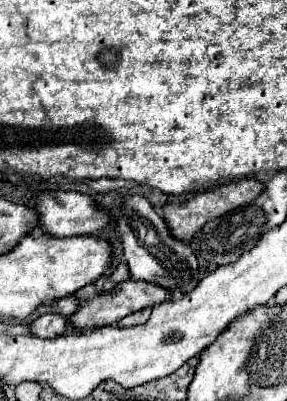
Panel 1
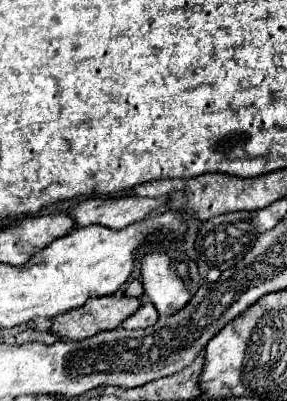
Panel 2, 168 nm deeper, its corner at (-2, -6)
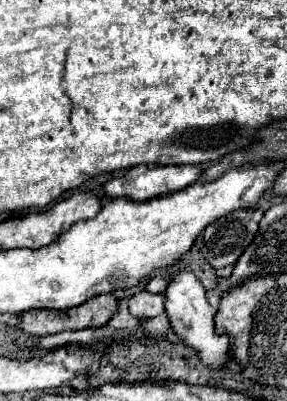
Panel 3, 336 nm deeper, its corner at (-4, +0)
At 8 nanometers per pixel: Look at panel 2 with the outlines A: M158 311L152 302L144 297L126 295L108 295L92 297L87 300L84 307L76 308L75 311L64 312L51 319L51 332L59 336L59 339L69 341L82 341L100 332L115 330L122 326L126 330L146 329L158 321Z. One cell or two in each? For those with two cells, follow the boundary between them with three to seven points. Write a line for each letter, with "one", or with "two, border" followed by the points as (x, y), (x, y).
A: two, border (144, 298), (136, 311), (121, 325)

